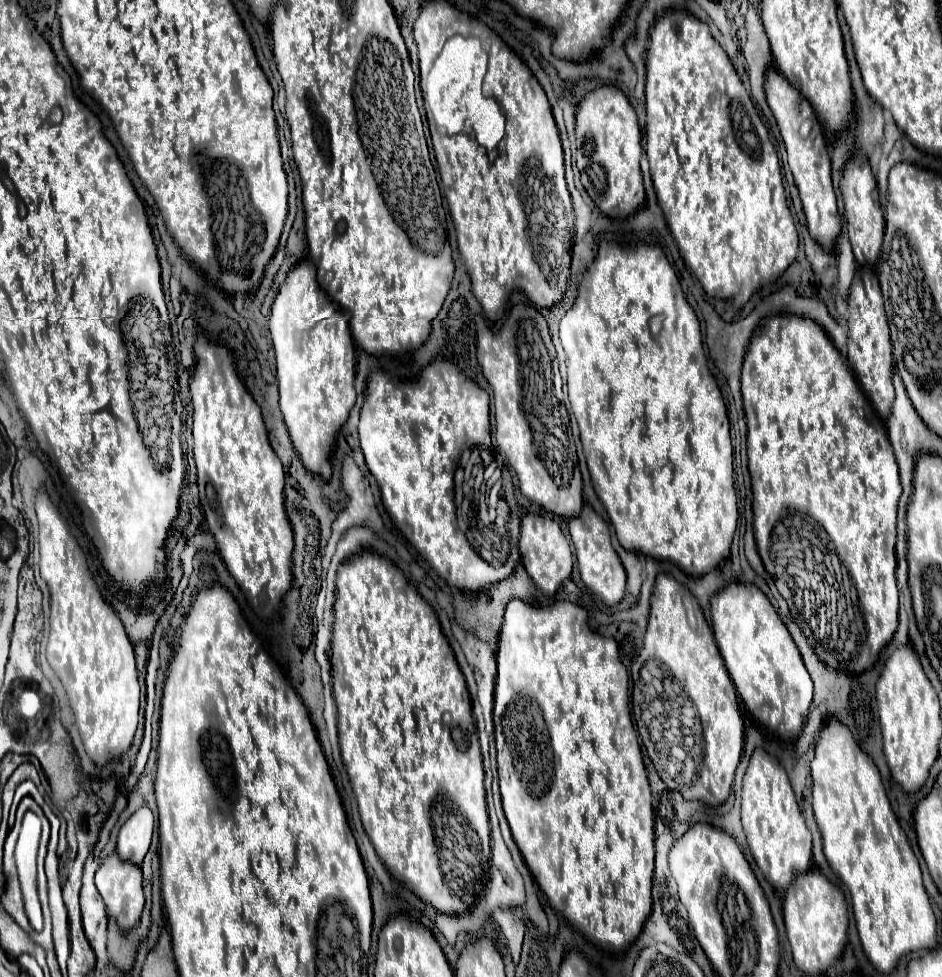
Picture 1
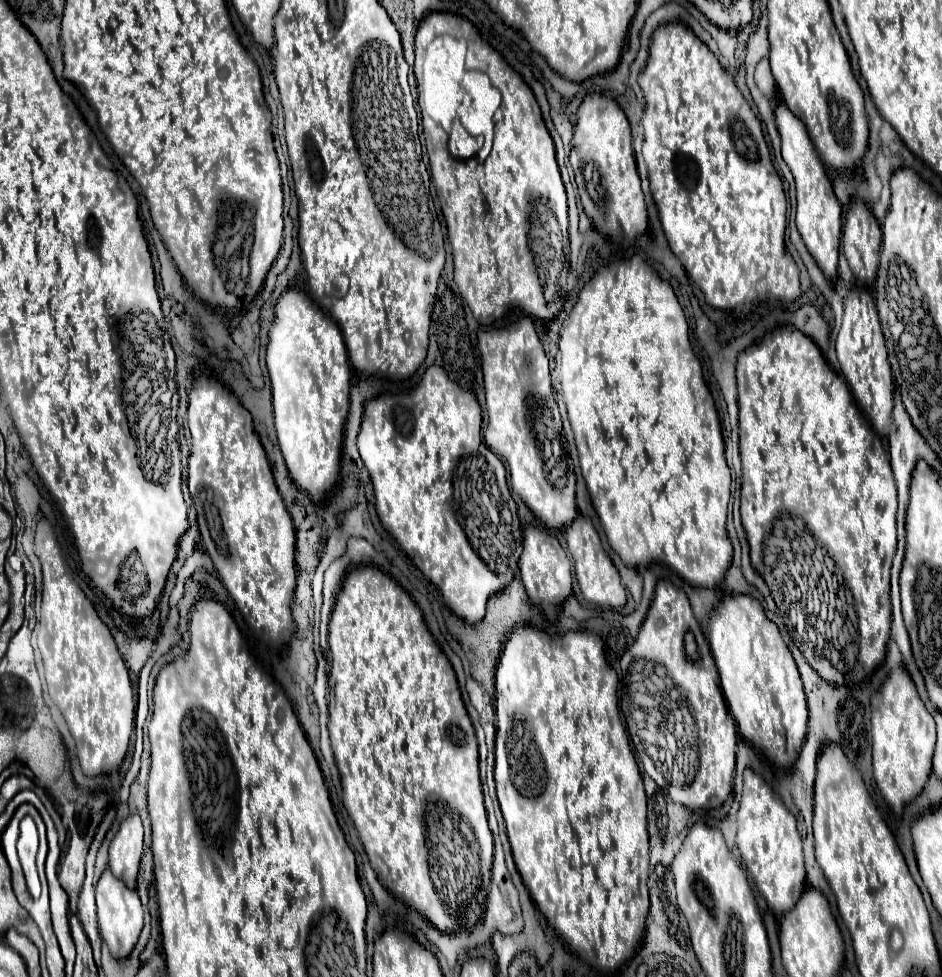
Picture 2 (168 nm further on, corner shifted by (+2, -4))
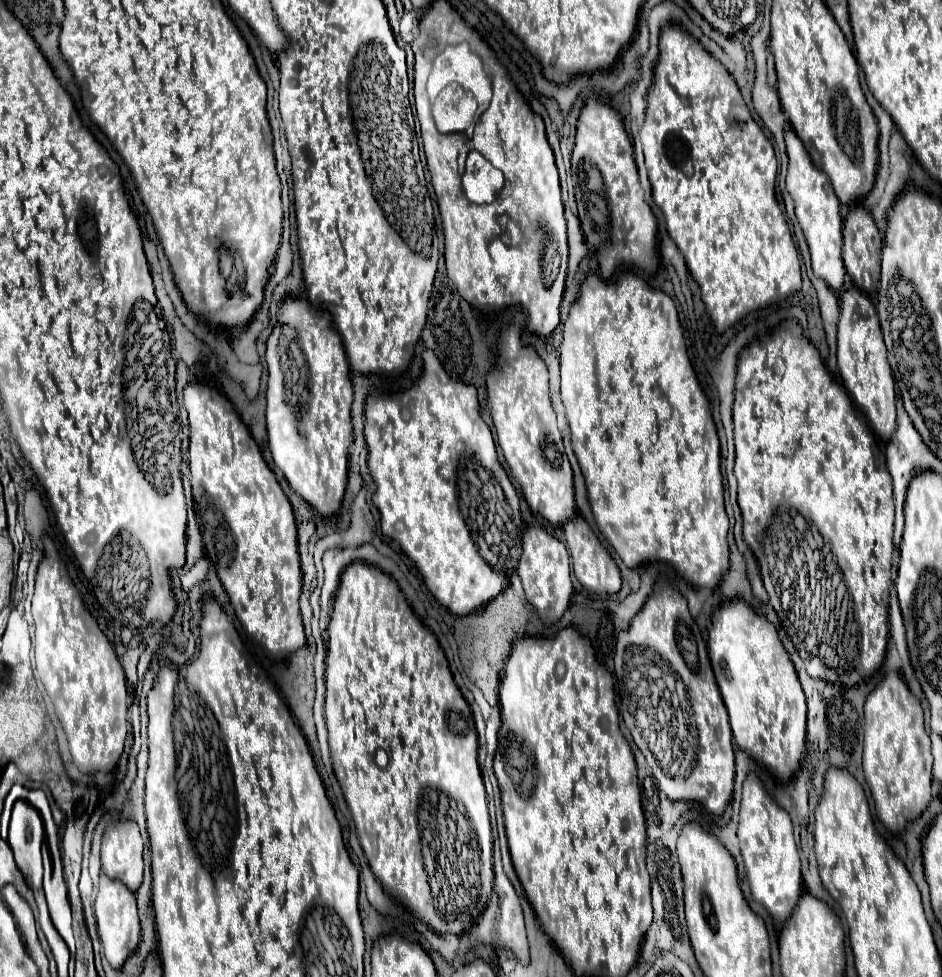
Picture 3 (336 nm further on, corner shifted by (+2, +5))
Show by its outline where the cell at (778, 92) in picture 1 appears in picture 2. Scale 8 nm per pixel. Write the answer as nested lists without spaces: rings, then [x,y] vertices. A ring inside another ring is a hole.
[[[778,104],[776,108],[776,126],[782,136],[782,158],[788,164],[788,168],[794,174],[796,180],[796,226],[798,232],[808,248],[808,252],[814,256],[826,278],[836,280],[838,274],[838,252],[840,252],[840,234],[842,234],[842,208],[838,204],[838,198],[834,196],[832,182],[826,174],[826,168],[822,160],[818,158],[818,152],[808,136],[806,126],[786,108],[786,104]]]

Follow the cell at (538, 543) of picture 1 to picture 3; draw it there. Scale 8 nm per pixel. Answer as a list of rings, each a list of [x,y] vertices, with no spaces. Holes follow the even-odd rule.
[[[532,525],[526,529],[522,537],[522,555],[520,555],[520,563],[516,571],[520,575],[528,603],[532,603],[536,613],[542,617],[540,621],[544,625],[556,623],[568,609],[568,603],[574,591],[572,579],[570,579],[570,555],[566,547],[554,535],[550,535],[544,527]]]

